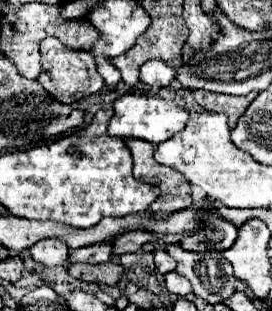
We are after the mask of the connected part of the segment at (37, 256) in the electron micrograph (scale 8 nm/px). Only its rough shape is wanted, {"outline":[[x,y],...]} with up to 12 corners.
{"outline":[[59,239],[35,243],[29,253],[37,263],[65,263],[69,247]]}

